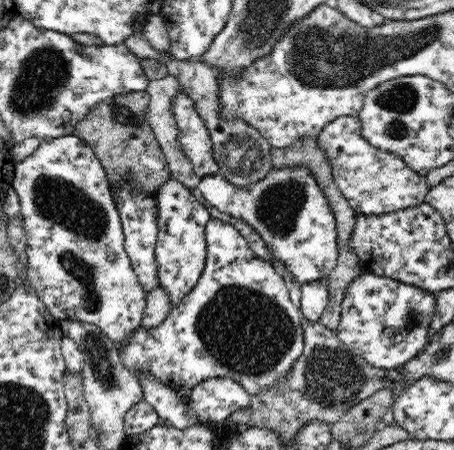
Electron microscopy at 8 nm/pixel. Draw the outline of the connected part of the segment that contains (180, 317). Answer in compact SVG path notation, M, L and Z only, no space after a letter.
M211 218L206 224L206 261L201 278L191 292L172 307L161 324L151 328L141 326L127 338L125 346L118 349L119 356L135 375L146 372L176 391L184 386L191 392L207 378L229 378L241 384L250 395L261 394L289 376L304 349L302 311L291 291L283 273L257 256L234 225Z

